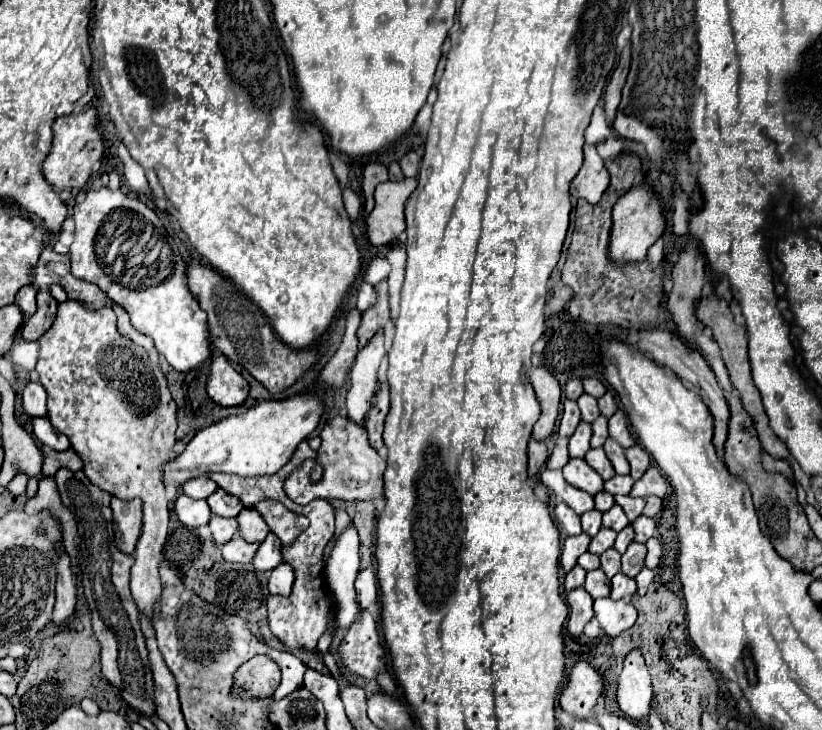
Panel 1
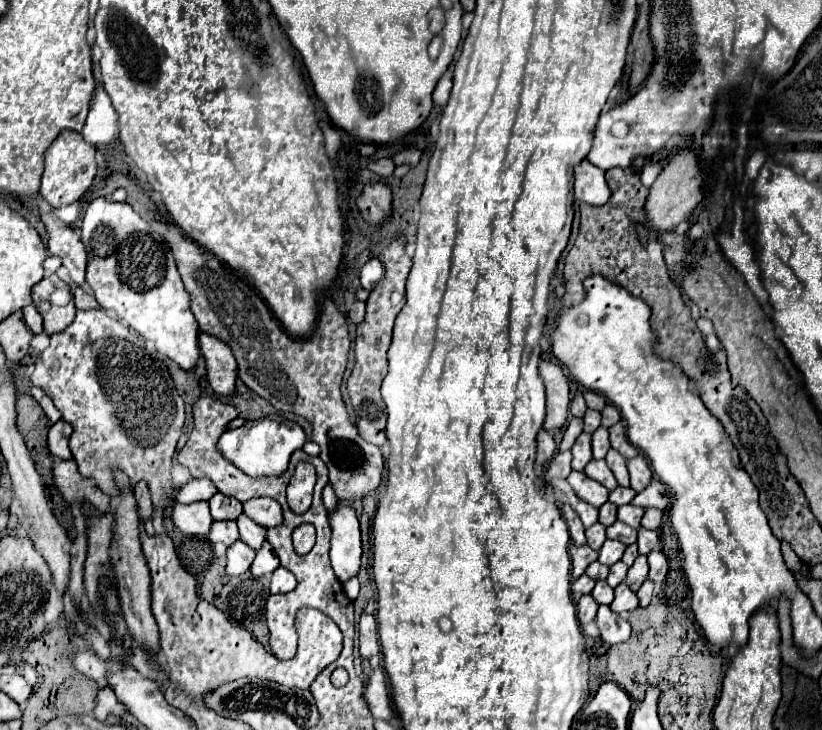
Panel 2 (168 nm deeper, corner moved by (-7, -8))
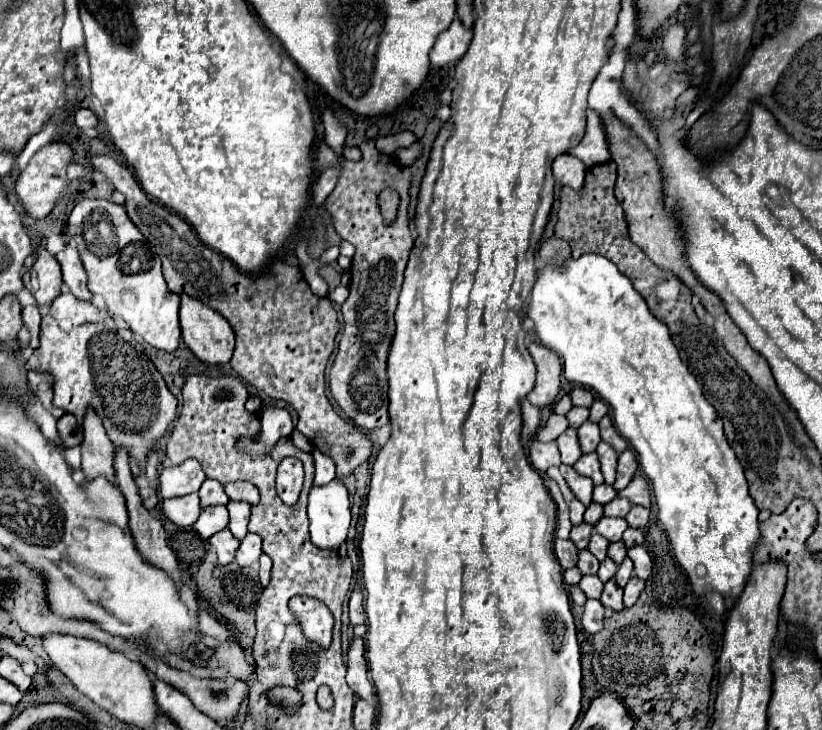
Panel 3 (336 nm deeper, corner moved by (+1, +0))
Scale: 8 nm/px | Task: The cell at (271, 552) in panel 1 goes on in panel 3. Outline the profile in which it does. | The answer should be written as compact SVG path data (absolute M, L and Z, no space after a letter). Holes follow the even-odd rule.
M248 534L240 542L240 548L236 552L236 562L240 566L252 566L258 562L260 554L262 554L262 538L258 534Z

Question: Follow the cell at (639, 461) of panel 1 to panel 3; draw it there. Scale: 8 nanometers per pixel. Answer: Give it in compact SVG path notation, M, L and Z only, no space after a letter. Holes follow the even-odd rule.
M626 448L620 456L618 456L618 476L616 476L616 482L614 482L614 490L620 492L622 488L628 486L628 482L632 480L632 476L636 474L638 470L638 462L636 462L636 456L630 448Z

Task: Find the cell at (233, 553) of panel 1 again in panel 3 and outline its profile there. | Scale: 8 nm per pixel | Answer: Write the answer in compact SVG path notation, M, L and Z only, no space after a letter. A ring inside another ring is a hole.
M224 528L224 530L216 532L216 534L210 538L210 544L216 548L220 564L230 564L230 562L234 560L234 556L236 556L236 550L238 550L238 546L240 546L240 540L236 540L236 538L232 536L232 532L230 532L228 528Z

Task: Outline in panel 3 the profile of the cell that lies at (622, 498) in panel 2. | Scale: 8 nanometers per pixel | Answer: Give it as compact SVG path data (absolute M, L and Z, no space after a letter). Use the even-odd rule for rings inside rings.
M600 484L600 486L594 486L594 502L598 504L608 504L612 498L616 496L616 490L608 484Z

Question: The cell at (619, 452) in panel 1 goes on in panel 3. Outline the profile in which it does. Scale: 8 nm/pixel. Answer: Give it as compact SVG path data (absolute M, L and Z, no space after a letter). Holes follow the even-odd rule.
M600 442L600 444L598 444L596 454L598 454L598 460L600 460L600 470L602 470L604 482L606 482L606 484L614 484L618 454L616 454L616 452L614 452L614 448L612 448L612 446L608 446L606 442Z

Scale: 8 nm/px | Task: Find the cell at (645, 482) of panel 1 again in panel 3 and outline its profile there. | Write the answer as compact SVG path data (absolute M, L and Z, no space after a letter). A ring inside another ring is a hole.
M636 474L632 478L632 482L618 492L620 496L628 498L632 504L640 504L644 508L650 508L650 488L648 488L648 482L642 474Z

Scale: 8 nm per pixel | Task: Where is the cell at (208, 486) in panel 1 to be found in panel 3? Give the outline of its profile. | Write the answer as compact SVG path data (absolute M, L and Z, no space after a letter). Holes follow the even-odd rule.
M186 460L180 466L164 468L160 474L160 496L174 498L198 492L202 482L206 480L200 462Z

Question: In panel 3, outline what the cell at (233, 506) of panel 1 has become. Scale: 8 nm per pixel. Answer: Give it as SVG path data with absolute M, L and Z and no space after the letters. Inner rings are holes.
M204 480L200 488L200 506L216 506L216 504L228 504L228 496L224 492L224 486L218 480Z

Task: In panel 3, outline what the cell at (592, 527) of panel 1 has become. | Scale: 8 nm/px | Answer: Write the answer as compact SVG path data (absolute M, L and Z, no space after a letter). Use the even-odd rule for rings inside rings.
M582 522L582 524L578 524L578 526L574 526L574 528L570 530L570 540L576 544L578 550L584 550L584 548L588 546L588 542L590 542L590 532L592 532L592 526L586 524L586 522Z

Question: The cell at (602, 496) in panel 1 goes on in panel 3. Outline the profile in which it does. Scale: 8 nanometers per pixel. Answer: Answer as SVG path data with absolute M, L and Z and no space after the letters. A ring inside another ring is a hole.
M592 502L588 508L586 508L586 512L584 512L584 522L588 522L588 524L596 524L600 518L602 518L602 506L598 506L596 502Z

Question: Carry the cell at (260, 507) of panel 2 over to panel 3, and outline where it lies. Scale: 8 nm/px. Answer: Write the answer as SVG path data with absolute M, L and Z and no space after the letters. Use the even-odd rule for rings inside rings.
M228 482L224 486L224 490L230 500L246 500L250 504L258 504L258 500L260 500L256 486L252 486L250 482Z

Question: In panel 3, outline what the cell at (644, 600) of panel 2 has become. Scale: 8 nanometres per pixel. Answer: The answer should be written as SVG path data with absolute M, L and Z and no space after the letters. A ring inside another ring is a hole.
M632 576L632 578L630 578L630 582L628 582L628 584L626 584L626 588L624 588L624 606L626 606L626 608L630 608L630 606L638 600L638 596L640 596L642 588L644 588L644 580L640 580L640 578Z

